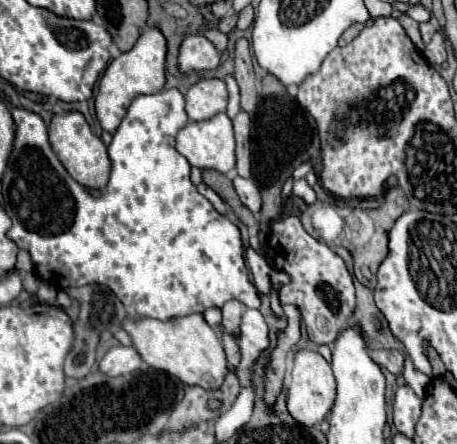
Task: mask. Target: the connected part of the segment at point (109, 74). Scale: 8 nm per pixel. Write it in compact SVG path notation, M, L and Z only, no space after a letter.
M147 28L129 52L115 58L101 76L99 92L95 96L95 114L107 132L115 132L121 124L129 104L139 94L155 94L165 86L165 60L167 60L167 40L159 28Z

